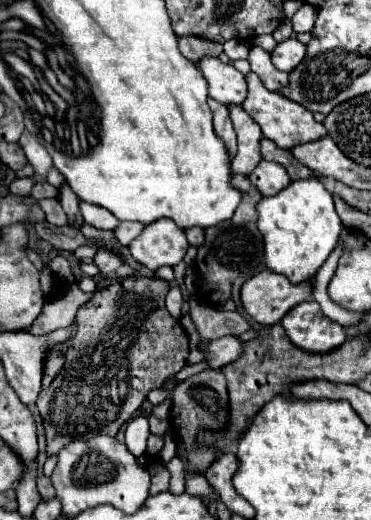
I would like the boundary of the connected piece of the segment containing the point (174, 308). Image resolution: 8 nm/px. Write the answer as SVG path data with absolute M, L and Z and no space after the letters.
M172 285L170 291L168 291L168 295L166 295L166 309L168 309L168 313L170 313L174 319L180 319L182 305L184 305L182 291L180 291L178 285Z

